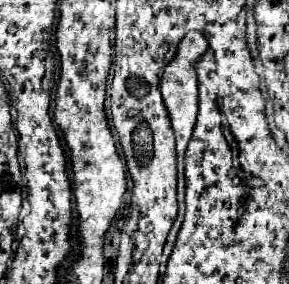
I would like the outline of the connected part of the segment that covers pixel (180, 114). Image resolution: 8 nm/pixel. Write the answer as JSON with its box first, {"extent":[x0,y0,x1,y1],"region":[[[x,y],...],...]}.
{"extent":[160,31,206,265],"region":[[[198,31],[186,33],[186,37],[178,45],[178,53],[176,53],[174,61],[166,67],[162,81],[160,81],[162,99],[164,99],[164,105],[166,105],[170,121],[172,121],[172,129],[174,129],[174,135],[176,135],[176,153],[178,153],[178,217],[176,217],[176,221],[174,221],[170,233],[168,233],[164,253],[162,253],[162,265],[166,265],[166,261],[172,253],[178,229],[180,229],[182,219],[184,219],[184,151],[188,147],[188,141],[190,141],[190,135],[192,135],[192,129],[194,129],[194,123],[196,123],[196,115],[198,115],[198,85],[196,85],[194,61],[198,61],[198,57],[204,51],[206,51],[206,39]]]}

